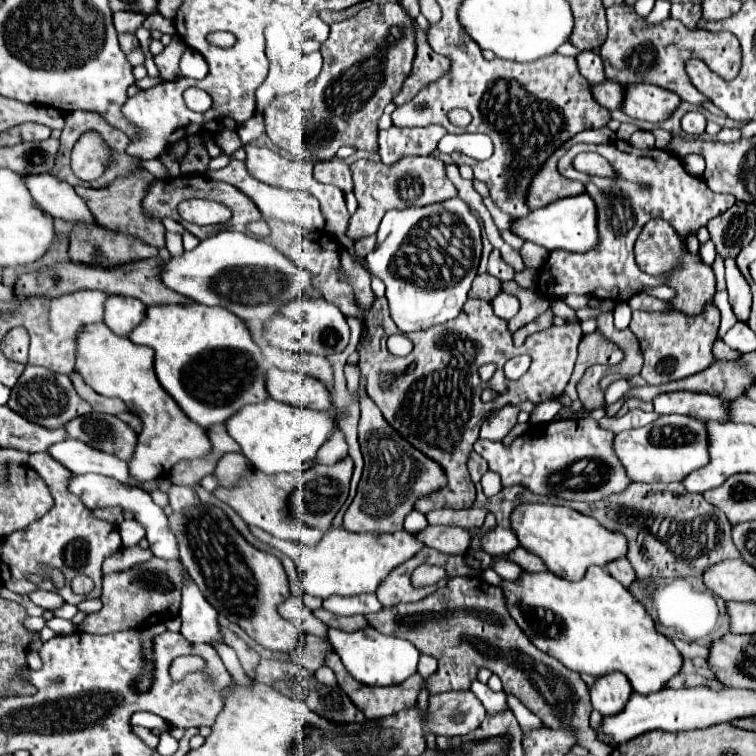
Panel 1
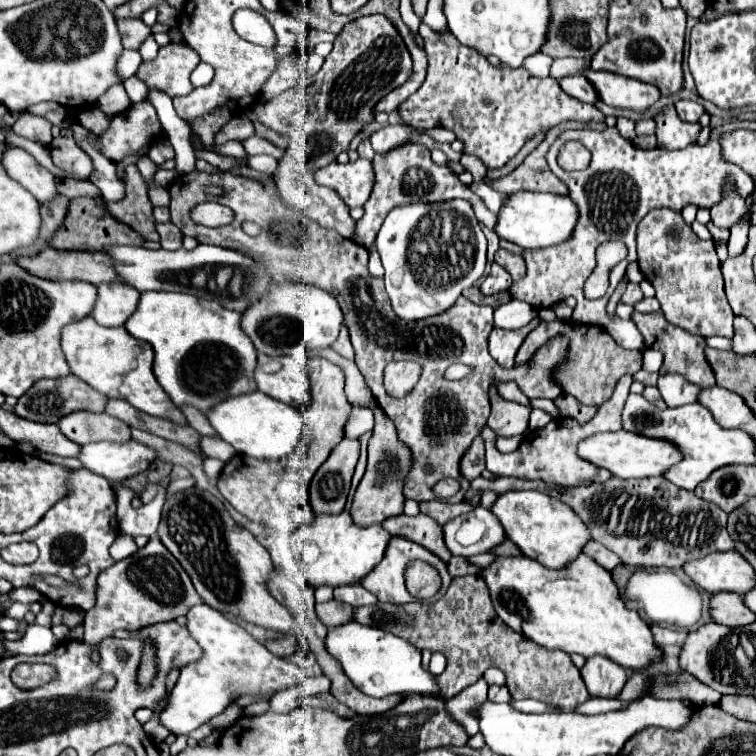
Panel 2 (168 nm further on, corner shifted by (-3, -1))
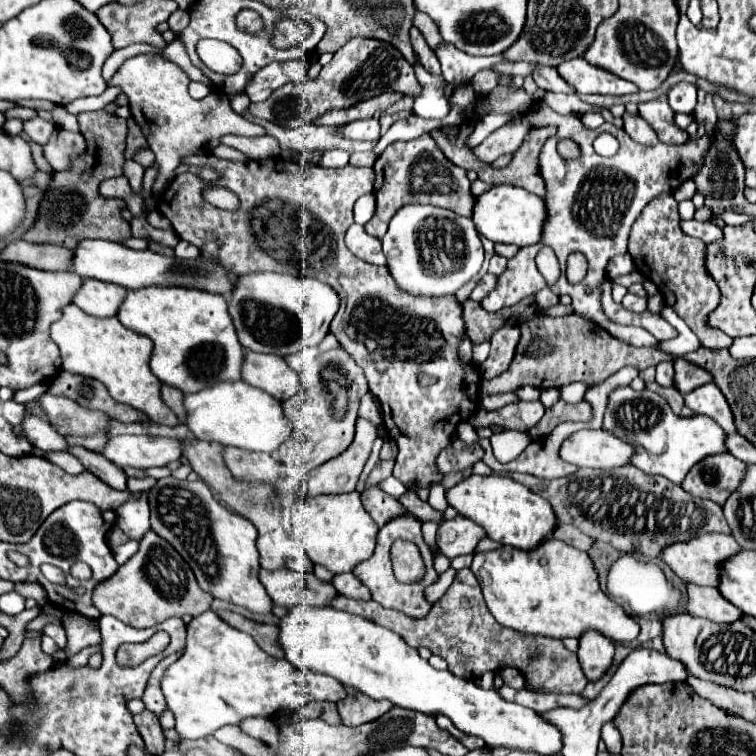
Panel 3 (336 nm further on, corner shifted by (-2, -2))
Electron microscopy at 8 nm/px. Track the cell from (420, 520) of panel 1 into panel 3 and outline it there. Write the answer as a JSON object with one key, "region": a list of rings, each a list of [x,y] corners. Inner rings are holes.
{"region":[[[389,477],[389,479],[387,479],[387,481],[383,481],[381,485],[383,485],[381,489],[383,489],[385,493],[389,493],[391,497],[395,497],[395,499],[399,499],[399,497],[407,491],[407,489],[405,489],[405,485],[401,485],[395,477]]]}

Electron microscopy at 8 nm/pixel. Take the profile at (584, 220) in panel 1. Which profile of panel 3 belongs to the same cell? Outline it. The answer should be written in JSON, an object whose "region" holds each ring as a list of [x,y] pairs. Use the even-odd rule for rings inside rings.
{"region":[[[497,185],[487,193],[477,197],[473,207],[473,223],[479,235],[491,239],[493,243],[513,243],[517,247],[535,245],[543,237],[543,223],[547,221],[547,205],[539,195],[531,195],[521,187]]]}

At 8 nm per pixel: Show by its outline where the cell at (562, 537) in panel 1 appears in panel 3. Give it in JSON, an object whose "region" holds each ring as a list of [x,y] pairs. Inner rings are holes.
{"region":[[[469,475],[465,481],[447,491],[447,501],[459,511],[459,515],[465,515],[483,525],[487,537],[491,537],[493,541],[523,551],[533,551],[535,547],[539,547],[543,539],[551,537],[551,531],[555,531],[555,523],[559,523],[547,499],[535,495],[525,485],[519,485],[517,481],[501,475]]]}

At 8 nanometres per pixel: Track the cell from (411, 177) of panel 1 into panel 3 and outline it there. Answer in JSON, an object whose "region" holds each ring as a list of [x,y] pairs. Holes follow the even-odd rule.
{"region":[[[423,133],[411,141],[395,141],[391,143],[375,161],[375,215],[365,223],[365,231],[373,237],[383,237],[387,225],[397,209],[409,203],[429,203],[437,207],[445,207],[455,211],[457,215],[471,217],[471,207],[475,207],[475,197],[471,193],[471,183],[467,173],[455,167],[445,159],[443,151],[439,151],[435,139],[429,133]]]}

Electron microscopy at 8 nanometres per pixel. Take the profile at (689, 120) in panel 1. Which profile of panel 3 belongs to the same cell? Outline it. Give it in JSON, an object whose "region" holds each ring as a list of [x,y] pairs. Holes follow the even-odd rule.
{"region":[[[677,83],[669,91],[669,105],[675,113],[693,113],[697,105],[697,89],[691,83]]]}

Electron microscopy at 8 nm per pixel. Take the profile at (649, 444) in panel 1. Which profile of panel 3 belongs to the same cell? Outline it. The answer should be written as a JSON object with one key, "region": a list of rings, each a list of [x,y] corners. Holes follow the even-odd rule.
{"region":[[[581,429],[563,441],[559,455],[563,461],[577,467],[611,471],[615,467],[629,465],[635,449],[631,449],[627,441],[611,435],[605,429]]]}

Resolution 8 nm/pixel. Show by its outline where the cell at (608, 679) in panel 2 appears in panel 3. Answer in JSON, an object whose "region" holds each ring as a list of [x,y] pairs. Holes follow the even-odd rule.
{"region":[[[587,631],[579,639],[579,663],[589,681],[599,681],[613,665],[615,645],[597,631]]]}

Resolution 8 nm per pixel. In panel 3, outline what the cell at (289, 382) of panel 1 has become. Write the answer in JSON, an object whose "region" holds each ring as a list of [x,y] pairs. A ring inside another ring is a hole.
{"region":[[[247,351],[243,363],[243,381],[263,389],[279,401],[287,401],[301,391],[299,375],[279,355],[255,355],[253,351]]]}

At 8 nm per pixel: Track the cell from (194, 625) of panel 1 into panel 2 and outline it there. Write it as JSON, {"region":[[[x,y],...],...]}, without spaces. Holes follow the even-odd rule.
{"region":[[[208,604],[194,606],[186,618],[186,626],[204,654],[198,662],[188,664],[180,670],[180,678],[170,692],[168,708],[160,720],[172,734],[188,734],[200,728],[216,714],[222,714],[230,702],[242,696],[260,696],[260,700],[270,700],[272,694],[296,686],[304,676],[304,670],[300,666],[292,664],[286,658],[274,656],[242,626],[228,620],[222,612],[210,608]]]}

